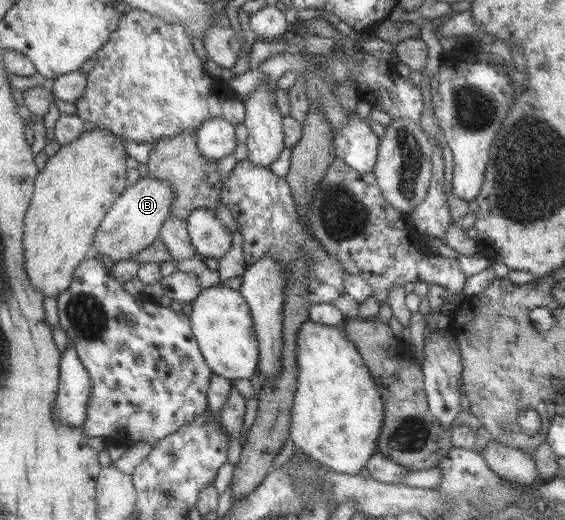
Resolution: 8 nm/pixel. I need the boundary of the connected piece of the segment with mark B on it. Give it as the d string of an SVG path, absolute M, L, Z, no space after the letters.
M150 175L139 178L133 185L128 184L101 219L91 243L90 255L97 259L106 255L112 262L134 258L159 237L160 228L169 216L173 195L175 191L168 183Z

